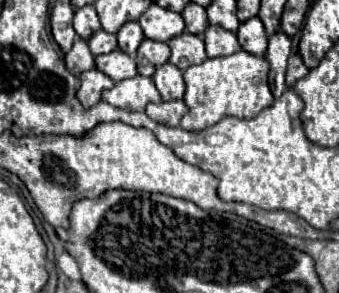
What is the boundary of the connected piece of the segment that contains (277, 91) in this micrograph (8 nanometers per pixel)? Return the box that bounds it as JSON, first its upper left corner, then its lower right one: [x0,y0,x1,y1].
[266,31,290,99]

